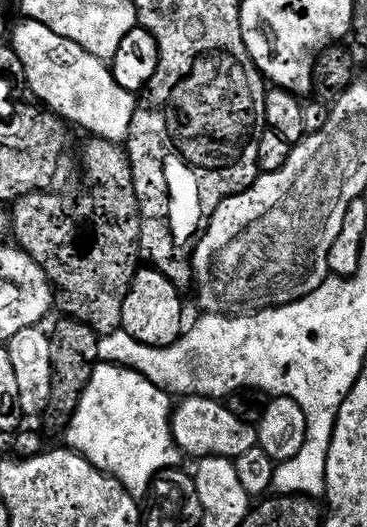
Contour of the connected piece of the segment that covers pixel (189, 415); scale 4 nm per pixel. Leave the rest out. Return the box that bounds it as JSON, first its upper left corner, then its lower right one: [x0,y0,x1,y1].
[173,396,257,458]

